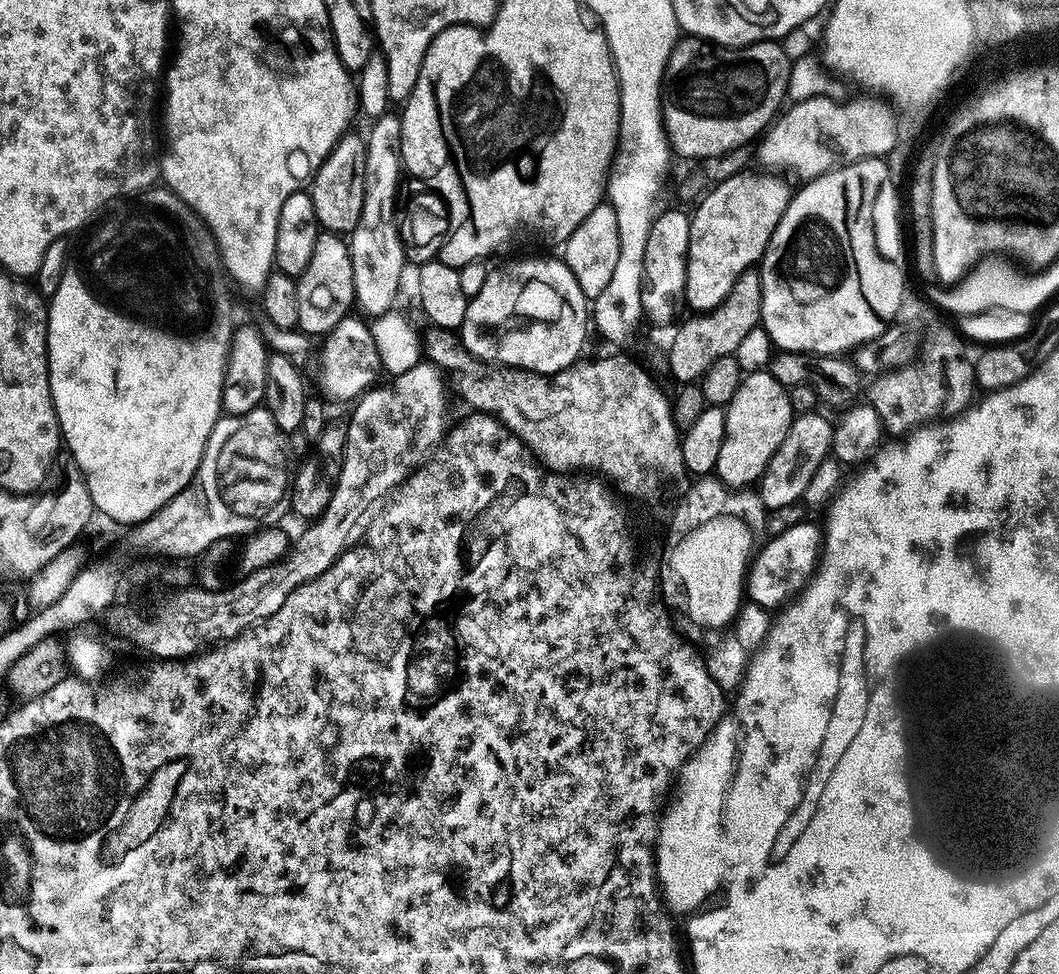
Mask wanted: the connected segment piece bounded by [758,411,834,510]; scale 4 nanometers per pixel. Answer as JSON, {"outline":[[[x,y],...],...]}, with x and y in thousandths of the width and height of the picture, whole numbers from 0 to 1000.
{"outline":[[[773,422],[763,423],[760,427],[752,427],[746,441],[735,458],[731,470],[725,476],[716,494],[716,508],[722,523],[730,524],[738,520],[746,520],[752,514],[758,514],[759,504],[765,498],[772,478],[784,468],[786,463],[787,432],[774,427]]]}

